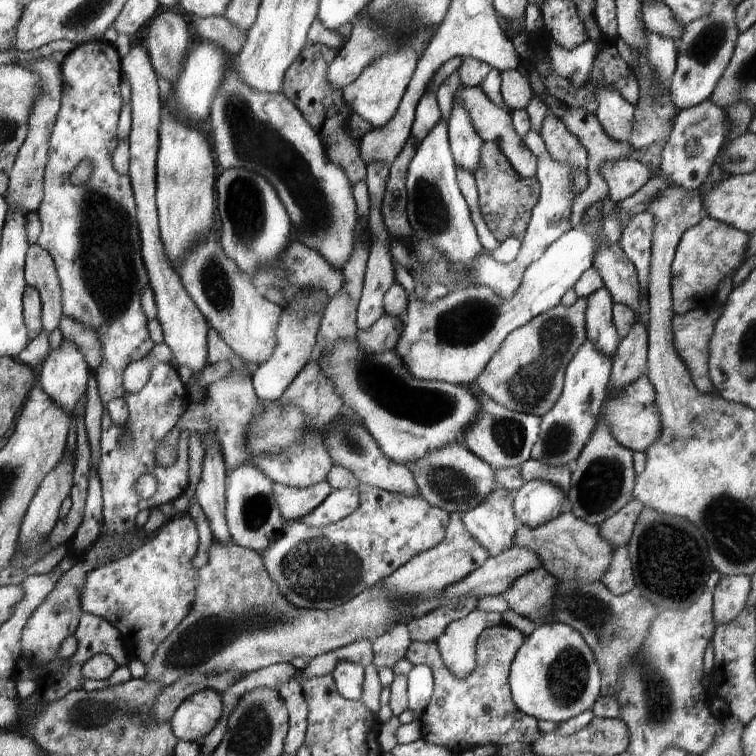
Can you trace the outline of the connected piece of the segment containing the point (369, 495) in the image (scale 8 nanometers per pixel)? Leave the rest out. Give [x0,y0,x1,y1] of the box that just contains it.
[262,484,449,610]

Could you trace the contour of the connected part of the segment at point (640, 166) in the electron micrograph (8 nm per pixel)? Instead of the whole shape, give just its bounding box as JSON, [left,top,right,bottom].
[602,158,654,203]

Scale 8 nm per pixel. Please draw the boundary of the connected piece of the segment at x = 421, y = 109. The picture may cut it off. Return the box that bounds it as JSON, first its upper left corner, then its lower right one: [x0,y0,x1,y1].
[410,86,441,143]

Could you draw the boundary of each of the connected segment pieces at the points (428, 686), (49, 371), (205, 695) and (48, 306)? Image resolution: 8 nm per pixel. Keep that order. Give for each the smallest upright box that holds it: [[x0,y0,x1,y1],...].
[[406,665,433,720],[39,338,92,414],[171,690,224,741],[26,243,64,334]]

